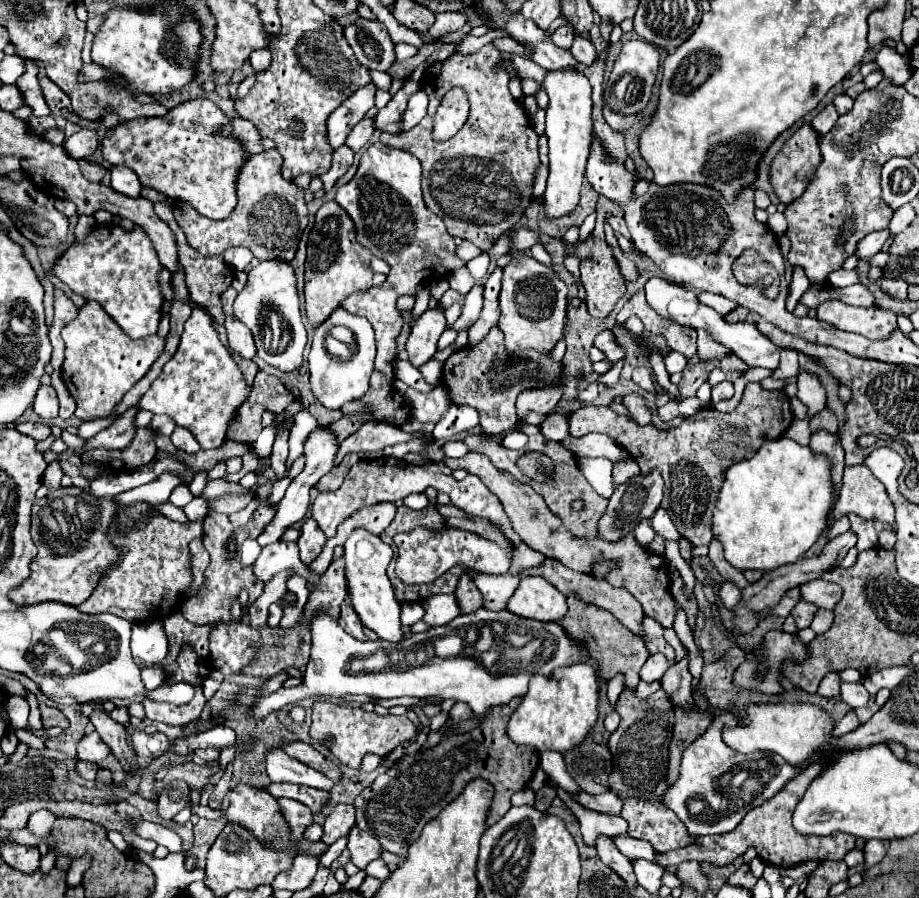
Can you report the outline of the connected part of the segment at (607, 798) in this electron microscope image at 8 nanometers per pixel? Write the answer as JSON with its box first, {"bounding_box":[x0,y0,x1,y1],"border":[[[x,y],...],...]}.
{"bounding_box":[575,791,623,815],"border":[[[581,791],[575,797],[575,801],[587,809],[607,813],[607,815],[619,815],[619,809],[623,809],[623,797],[619,797],[617,793],[611,793],[611,791],[601,793],[601,795],[589,795],[589,793]]]}

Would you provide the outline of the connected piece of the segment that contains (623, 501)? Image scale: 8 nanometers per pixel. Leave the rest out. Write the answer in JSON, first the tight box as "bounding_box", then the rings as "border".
{"bounding_box":[599,469,663,541],"border":[[[653,469],[649,475],[637,475],[631,477],[629,481],[621,483],[615,487],[609,505],[607,505],[607,513],[601,517],[599,521],[599,533],[603,539],[607,541],[619,541],[625,535],[629,535],[633,531],[633,527],[641,521],[641,519],[651,519],[655,509],[659,507],[663,499],[663,479],[659,477],[659,471]]]}

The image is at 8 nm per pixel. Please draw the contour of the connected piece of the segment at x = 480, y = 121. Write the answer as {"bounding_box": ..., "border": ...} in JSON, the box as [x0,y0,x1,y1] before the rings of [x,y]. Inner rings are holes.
{"bounding_box":[379,45,541,251],"border":[[[485,45],[473,55],[451,55],[441,63],[433,63],[421,79],[421,89],[429,95],[427,117],[405,133],[397,133],[397,135],[381,133],[379,137],[385,145],[405,149],[421,161],[425,205],[445,221],[449,235],[469,239],[481,251],[489,251],[505,231],[509,231],[513,225],[521,221],[527,207],[533,203],[531,177],[535,177],[535,169],[539,169],[541,165],[539,153],[537,153],[539,137],[529,123],[529,115],[525,107],[511,97],[505,81],[505,71],[495,69],[495,61],[499,59],[501,59],[501,53],[493,45]],[[455,85],[459,85],[467,93],[467,99],[471,103],[469,119],[451,141],[435,141],[431,137],[431,125],[433,125],[435,109],[439,105],[439,97],[443,97],[443,93],[447,93],[447,89],[453,89]]]}

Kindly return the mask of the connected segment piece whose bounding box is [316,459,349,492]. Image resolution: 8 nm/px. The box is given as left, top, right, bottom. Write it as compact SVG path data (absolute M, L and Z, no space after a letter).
M343 459L343 463L339 465L339 469L343 470L333 470L327 473L327 475L324 475L317 483L316 488L320 492L337 490L342 485L344 478L349 471L347 459Z

